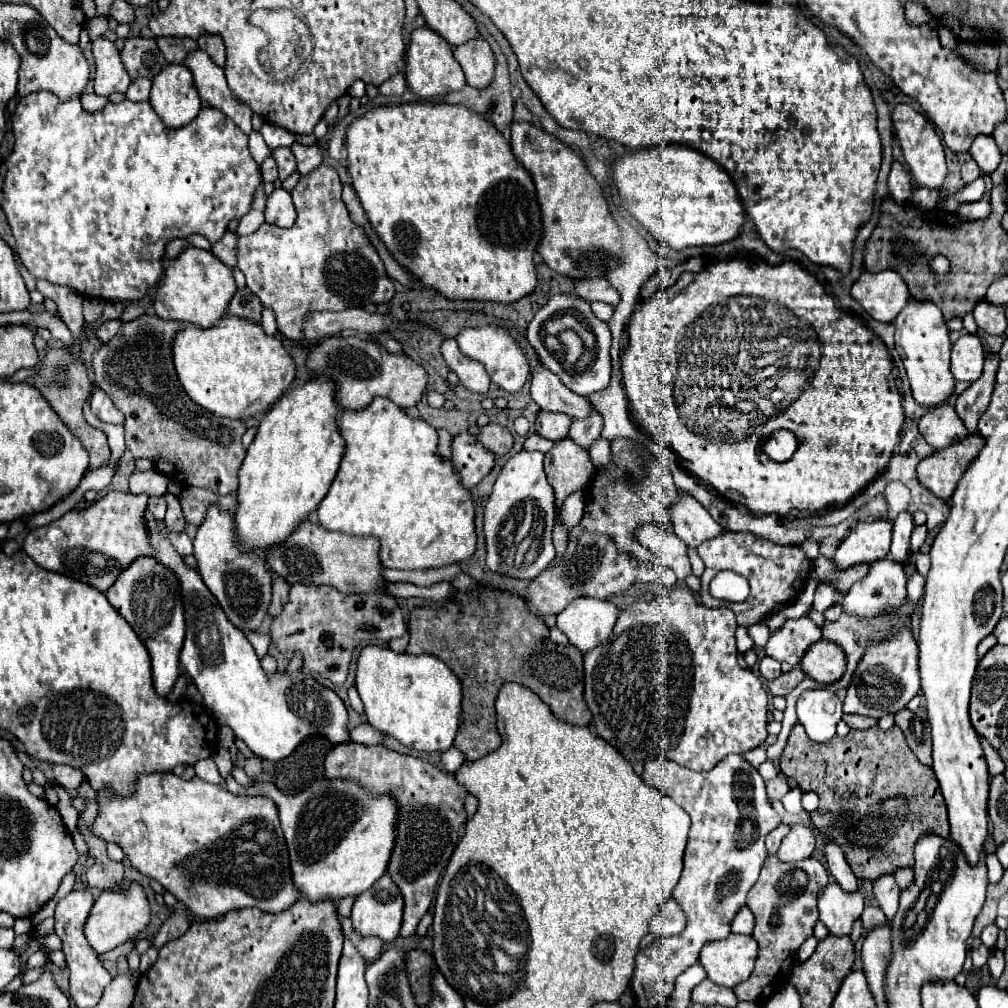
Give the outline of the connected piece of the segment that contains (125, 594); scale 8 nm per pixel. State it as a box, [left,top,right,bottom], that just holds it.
[105,559,185,697]

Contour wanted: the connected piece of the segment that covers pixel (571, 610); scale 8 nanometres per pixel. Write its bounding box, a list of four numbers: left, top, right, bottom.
[557,597,619,653]

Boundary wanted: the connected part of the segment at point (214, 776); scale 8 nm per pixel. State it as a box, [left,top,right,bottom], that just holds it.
[193,759,225,785]

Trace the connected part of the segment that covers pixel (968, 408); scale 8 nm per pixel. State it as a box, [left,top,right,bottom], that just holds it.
[955,351,999,433]

